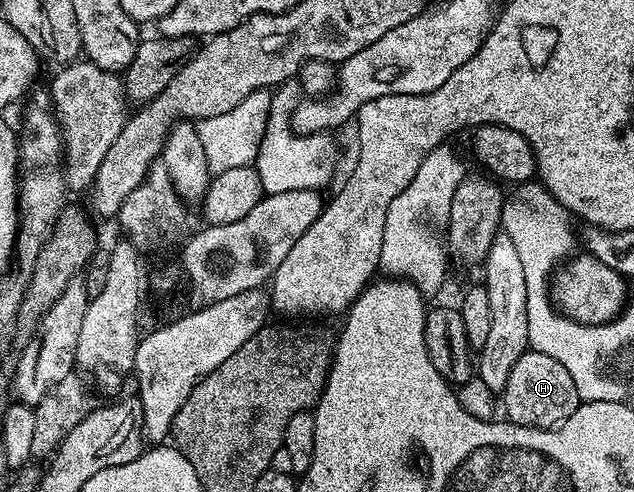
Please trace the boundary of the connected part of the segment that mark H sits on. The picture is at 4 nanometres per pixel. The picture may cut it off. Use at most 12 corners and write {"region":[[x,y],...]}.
{"region":[[531,349],[502,392],[507,422],[555,429],[580,408],[574,377]]}

